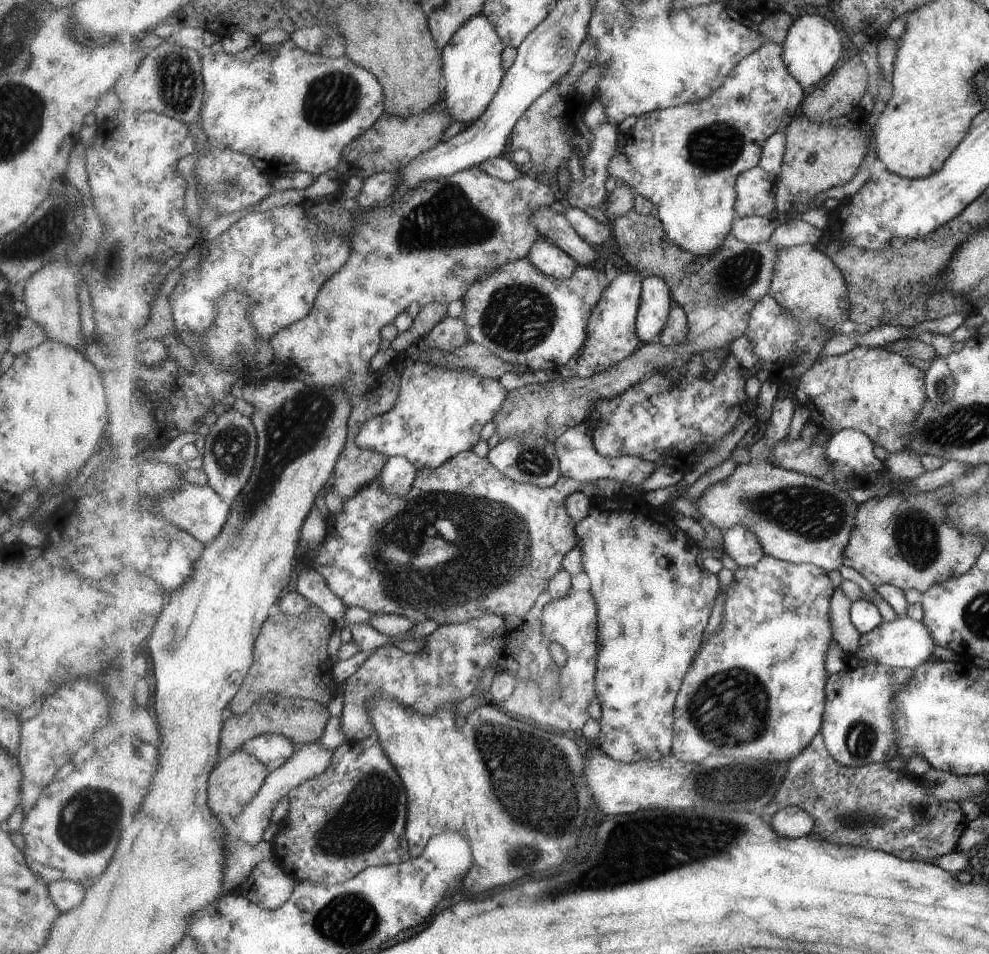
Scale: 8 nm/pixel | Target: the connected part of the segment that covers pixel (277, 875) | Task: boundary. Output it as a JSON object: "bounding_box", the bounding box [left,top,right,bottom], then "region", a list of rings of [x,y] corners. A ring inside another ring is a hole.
{"bounding_box":[238,860,297,910],"region":[[[266,860],[253,867],[238,892],[261,908],[277,910],[291,898],[297,883],[276,860]]]}

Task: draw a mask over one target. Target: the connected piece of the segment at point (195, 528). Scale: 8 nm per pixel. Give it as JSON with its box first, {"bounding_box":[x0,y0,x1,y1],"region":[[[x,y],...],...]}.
{"bounding_box":[158,483,232,545],"region":[[[187,483],[181,485],[180,491],[164,492],[158,500],[158,514],[172,525],[182,528],[197,537],[206,545],[211,544],[221,534],[229,520],[232,505],[225,500],[211,485]]]}

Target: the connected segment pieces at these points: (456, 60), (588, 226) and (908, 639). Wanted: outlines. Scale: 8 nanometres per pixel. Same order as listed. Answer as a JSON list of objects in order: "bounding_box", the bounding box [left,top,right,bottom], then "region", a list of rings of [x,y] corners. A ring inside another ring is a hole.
[{"bounding_box":[442,14,506,131],"region":[[[482,14],[475,15],[471,20],[466,21],[455,33],[452,42],[442,48],[444,52],[444,79],[446,80],[446,87],[444,88],[446,110],[448,110],[453,123],[460,123],[465,126],[462,131],[479,120],[488,110],[493,99],[496,98],[506,73],[503,72],[503,58],[501,58],[503,50],[505,50],[504,41],[501,40],[494,24]]]},{"bounding_box":[563,205,613,246],"region":[[[565,205],[563,214],[573,228],[593,246],[603,246],[613,238],[612,225],[595,220],[585,209]]]},{"bounding_box":[855,617,936,669],"region":[[[900,617],[895,622],[885,621],[875,630],[862,634],[855,654],[867,663],[877,663],[893,668],[916,669],[919,665],[931,660],[933,649],[936,646],[932,632],[922,621],[918,622],[910,617]]]}]

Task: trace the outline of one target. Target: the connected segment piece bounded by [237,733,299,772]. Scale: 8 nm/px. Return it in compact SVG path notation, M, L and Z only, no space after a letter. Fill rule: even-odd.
M269 733L248 740L237 751L247 751L257 757L271 772L285 764L297 748L299 746L286 736Z

